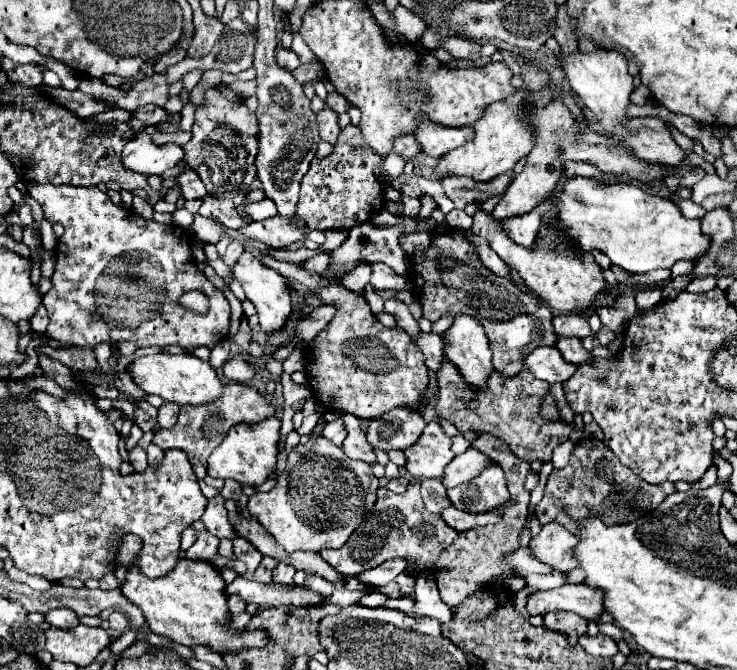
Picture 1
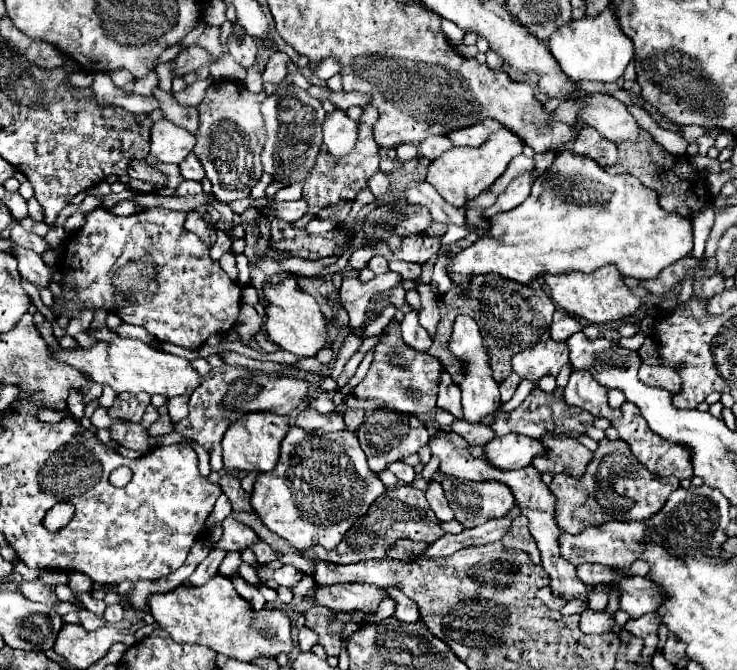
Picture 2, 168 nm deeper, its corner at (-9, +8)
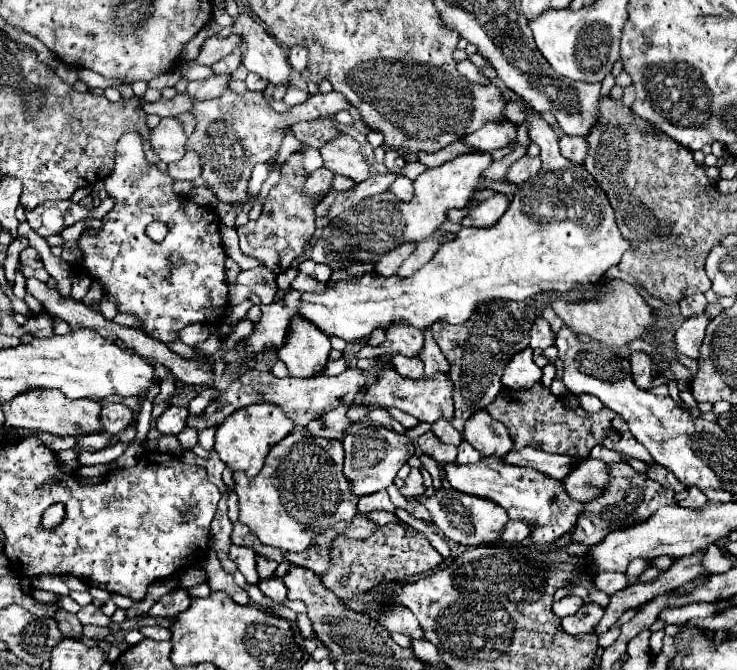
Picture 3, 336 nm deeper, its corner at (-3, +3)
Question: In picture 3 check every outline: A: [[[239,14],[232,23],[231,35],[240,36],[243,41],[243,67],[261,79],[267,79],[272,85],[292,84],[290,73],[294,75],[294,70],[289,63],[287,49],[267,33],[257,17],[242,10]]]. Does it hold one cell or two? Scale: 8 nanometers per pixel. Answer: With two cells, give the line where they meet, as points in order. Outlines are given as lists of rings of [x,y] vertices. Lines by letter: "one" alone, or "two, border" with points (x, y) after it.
A: one

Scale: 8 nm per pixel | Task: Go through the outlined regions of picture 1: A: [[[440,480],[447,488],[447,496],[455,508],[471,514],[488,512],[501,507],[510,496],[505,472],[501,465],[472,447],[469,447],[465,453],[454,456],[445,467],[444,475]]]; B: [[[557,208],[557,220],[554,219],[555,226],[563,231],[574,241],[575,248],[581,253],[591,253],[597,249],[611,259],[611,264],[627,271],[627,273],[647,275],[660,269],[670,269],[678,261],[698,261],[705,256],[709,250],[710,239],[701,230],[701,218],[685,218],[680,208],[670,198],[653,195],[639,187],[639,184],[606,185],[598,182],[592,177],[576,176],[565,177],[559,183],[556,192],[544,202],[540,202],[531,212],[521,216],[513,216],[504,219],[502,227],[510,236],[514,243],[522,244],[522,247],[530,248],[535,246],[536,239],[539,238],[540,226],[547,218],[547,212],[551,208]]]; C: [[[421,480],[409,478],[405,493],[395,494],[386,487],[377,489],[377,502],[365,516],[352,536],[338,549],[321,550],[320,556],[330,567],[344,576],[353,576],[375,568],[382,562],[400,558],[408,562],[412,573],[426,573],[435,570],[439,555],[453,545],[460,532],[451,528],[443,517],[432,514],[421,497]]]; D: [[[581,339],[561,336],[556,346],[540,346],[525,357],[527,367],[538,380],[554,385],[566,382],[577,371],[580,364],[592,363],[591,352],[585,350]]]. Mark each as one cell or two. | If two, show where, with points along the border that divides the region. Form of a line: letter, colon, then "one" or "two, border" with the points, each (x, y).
A: two, border (491, 460), (471, 479), (447, 489)
B: one
C: one
D: two, border (556, 346), (560, 355), (566, 361), (577, 366)

